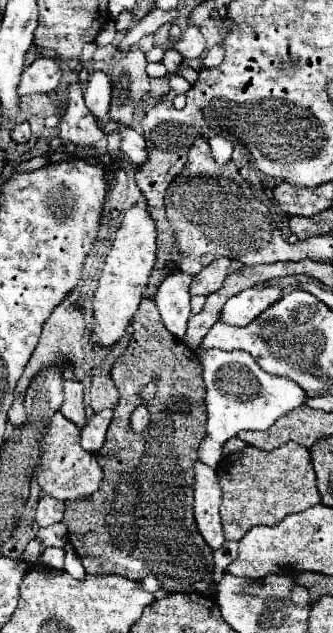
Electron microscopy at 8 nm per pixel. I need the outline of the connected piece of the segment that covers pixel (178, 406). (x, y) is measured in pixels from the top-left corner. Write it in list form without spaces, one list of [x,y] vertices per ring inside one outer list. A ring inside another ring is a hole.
[[[151,298],[141,300],[137,316],[133,316],[131,328],[133,334],[129,346],[117,358],[111,370],[111,378],[121,392],[121,400],[119,406],[113,410],[113,420],[107,430],[107,442],[99,452],[95,452],[97,462],[103,466],[103,482],[91,498],[65,502],[63,524],[69,530],[67,538],[75,546],[87,574],[119,574],[131,580],[143,580],[153,574],[163,582],[165,590],[207,592],[209,584],[213,582],[213,550],[203,542],[193,518],[193,466],[199,460],[199,446],[207,436],[201,364],[197,354],[189,350],[179,338],[175,338],[167,330],[167,326],[163,326],[157,306]],[[153,378],[159,378],[159,386],[155,398],[147,402],[151,422],[143,432],[135,434],[129,428],[129,416],[139,404],[145,404],[139,398],[141,388]]]

